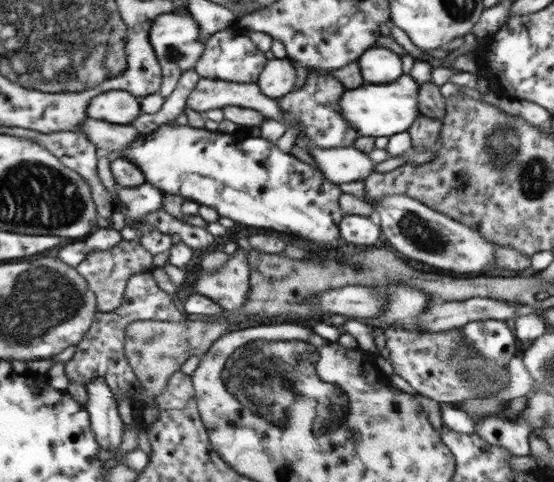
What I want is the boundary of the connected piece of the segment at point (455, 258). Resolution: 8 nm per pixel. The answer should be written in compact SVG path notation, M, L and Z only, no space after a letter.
M390 194L377 202L372 202L371 205L380 220L380 225L383 226L387 246L392 247L408 259L416 259L426 265L450 269L450 271L458 271L458 273L484 273L484 271L488 271L488 275L494 274L496 243L484 239L475 229L470 229L467 225L462 225L431 206L407 195Z

